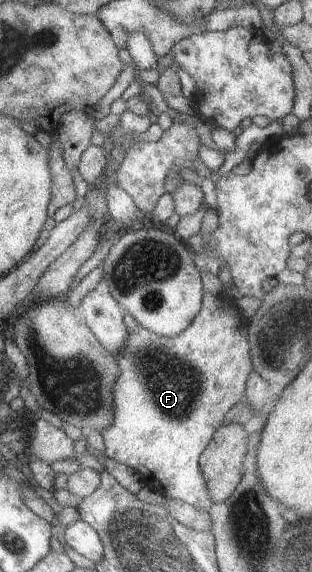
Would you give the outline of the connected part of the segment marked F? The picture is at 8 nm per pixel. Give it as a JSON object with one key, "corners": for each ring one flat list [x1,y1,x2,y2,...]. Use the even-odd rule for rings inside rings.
{"corners":[[206,292,203,295,202,307,192,320,192,323,184,331,172,337,164,337,155,334,142,326,135,330,129,330,123,348,119,351,119,354,115,355,115,359,119,363,120,373,117,375,113,385,113,421,105,427,105,430,101,431,105,444,104,455,107,458,124,463,126,467,130,467,132,471,135,471,145,490,153,492,156,496,160,494,166,498,172,498,173,500,182,500,204,511,208,511,209,507,214,505,214,503,210,499,205,477,200,469,200,454,210,443,214,432,224,424,226,413,228,413,240,399,246,396,247,379,253,370,253,361,249,354,250,346,247,336,248,321,246,321,246,318,239,312,234,302,233,298,224,293,215,295]]}

